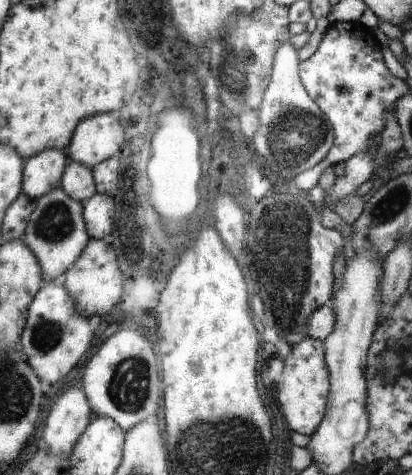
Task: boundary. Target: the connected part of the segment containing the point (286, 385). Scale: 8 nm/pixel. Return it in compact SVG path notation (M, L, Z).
M312 337L292 345L292 352L283 360L284 368L278 383L278 400L281 411L293 432L312 436L322 422L329 406L328 362L325 360L325 343Z

